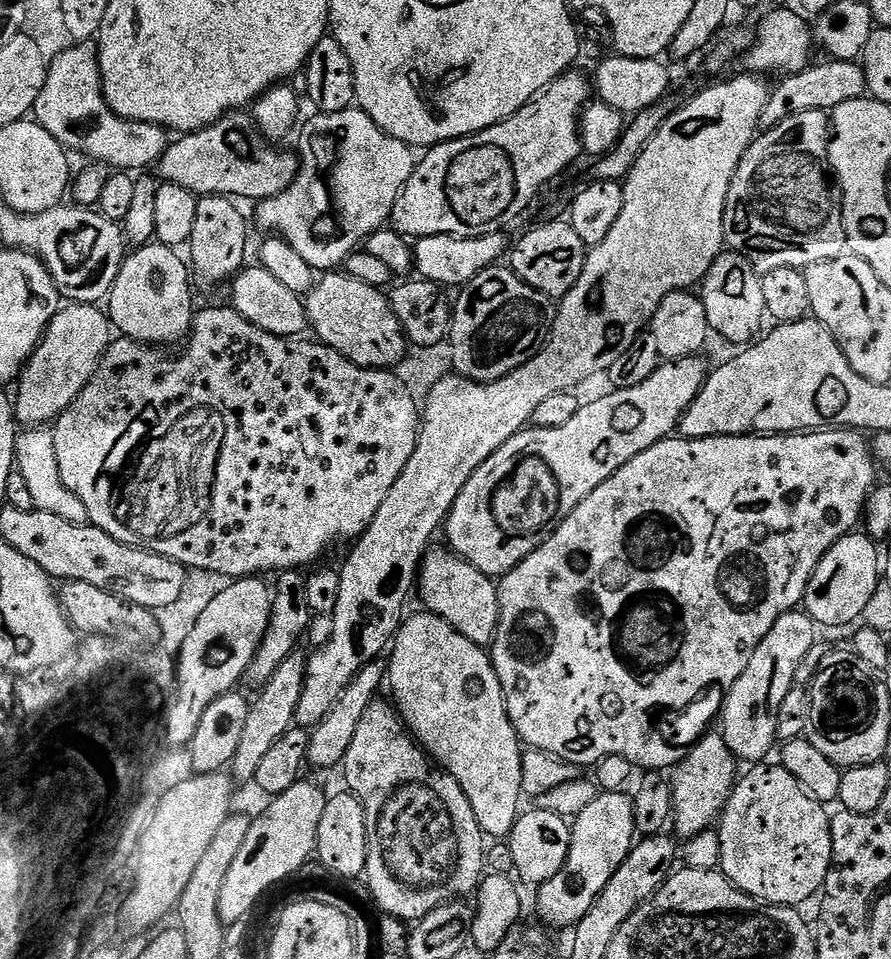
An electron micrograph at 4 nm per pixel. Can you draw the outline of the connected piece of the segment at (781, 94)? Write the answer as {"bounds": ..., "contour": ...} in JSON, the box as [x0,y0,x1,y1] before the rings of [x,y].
{"bounds":[761,59,868,130],"contour":[[[825,59],[825,64],[809,63],[801,72],[785,75],[780,85],[773,87],[768,93],[768,101],[762,110],[761,129],[767,130],[786,122],[794,114],[802,114],[806,110],[818,110],[831,113],[832,109],[842,106],[842,102],[859,100],[868,91],[866,74],[863,67],[855,60]]]}

